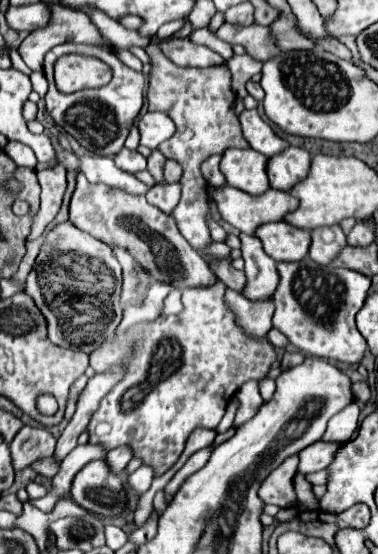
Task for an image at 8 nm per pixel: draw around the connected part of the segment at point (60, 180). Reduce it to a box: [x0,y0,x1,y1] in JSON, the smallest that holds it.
[30,164,66,240]

